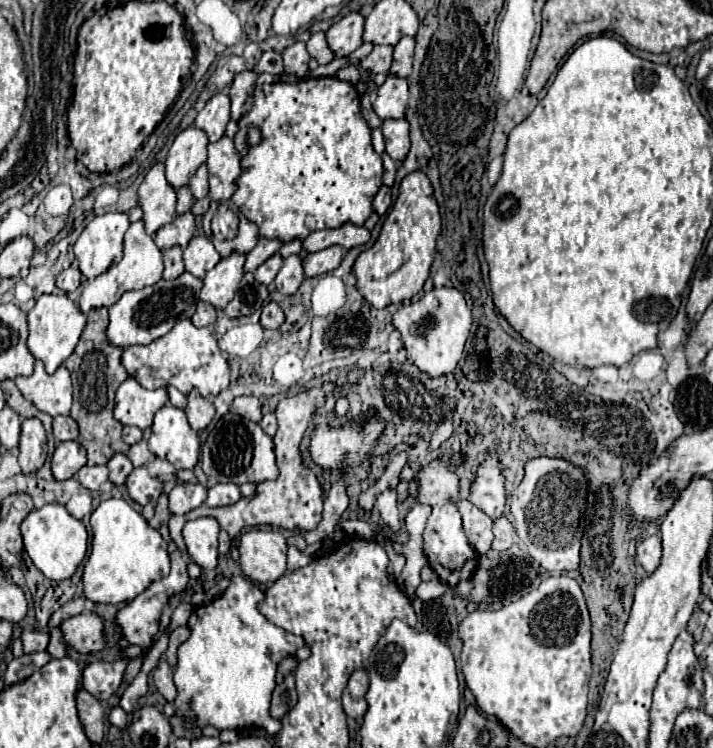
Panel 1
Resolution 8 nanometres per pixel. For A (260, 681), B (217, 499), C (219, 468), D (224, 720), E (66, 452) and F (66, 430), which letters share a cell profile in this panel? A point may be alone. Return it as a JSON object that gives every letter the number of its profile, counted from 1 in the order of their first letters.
{"A":1,"B":2,"C":3,"D":1,"E":4,"F":5}

